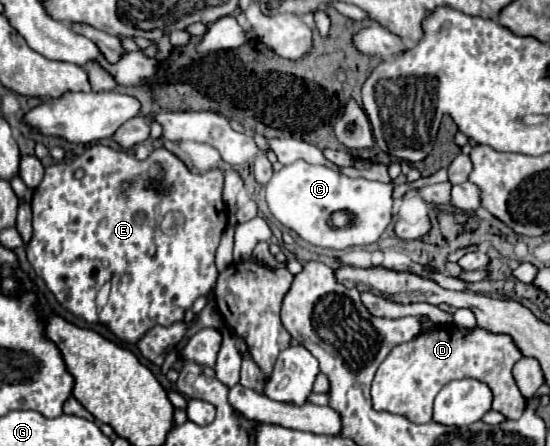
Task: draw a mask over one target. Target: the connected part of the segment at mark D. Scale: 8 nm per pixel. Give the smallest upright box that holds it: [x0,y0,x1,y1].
[370,324,526,424]

